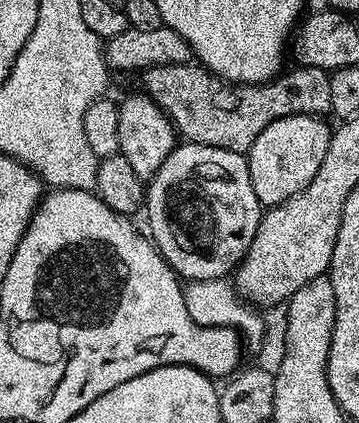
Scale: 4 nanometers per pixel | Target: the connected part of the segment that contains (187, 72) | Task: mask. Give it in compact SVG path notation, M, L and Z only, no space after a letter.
M185 64L183 66L154 66L148 77L154 86L153 93L161 105L167 107L174 124L181 135L184 134L189 143L201 146L213 146L230 152L244 154L258 140L258 136L274 120L282 120L299 114L313 116L328 116L332 114L330 100L329 71L317 66L297 65L297 70L289 72L288 76L277 77L265 84L229 84L216 77L211 70L205 70L199 64Z

